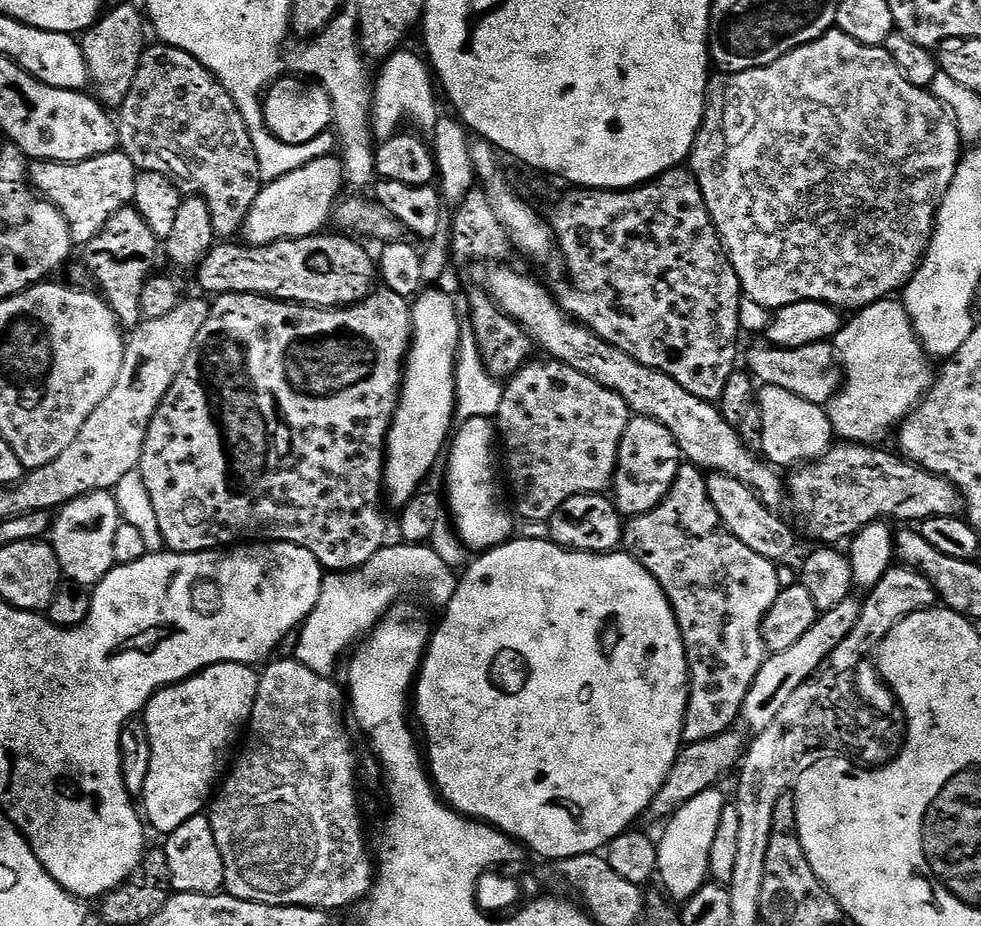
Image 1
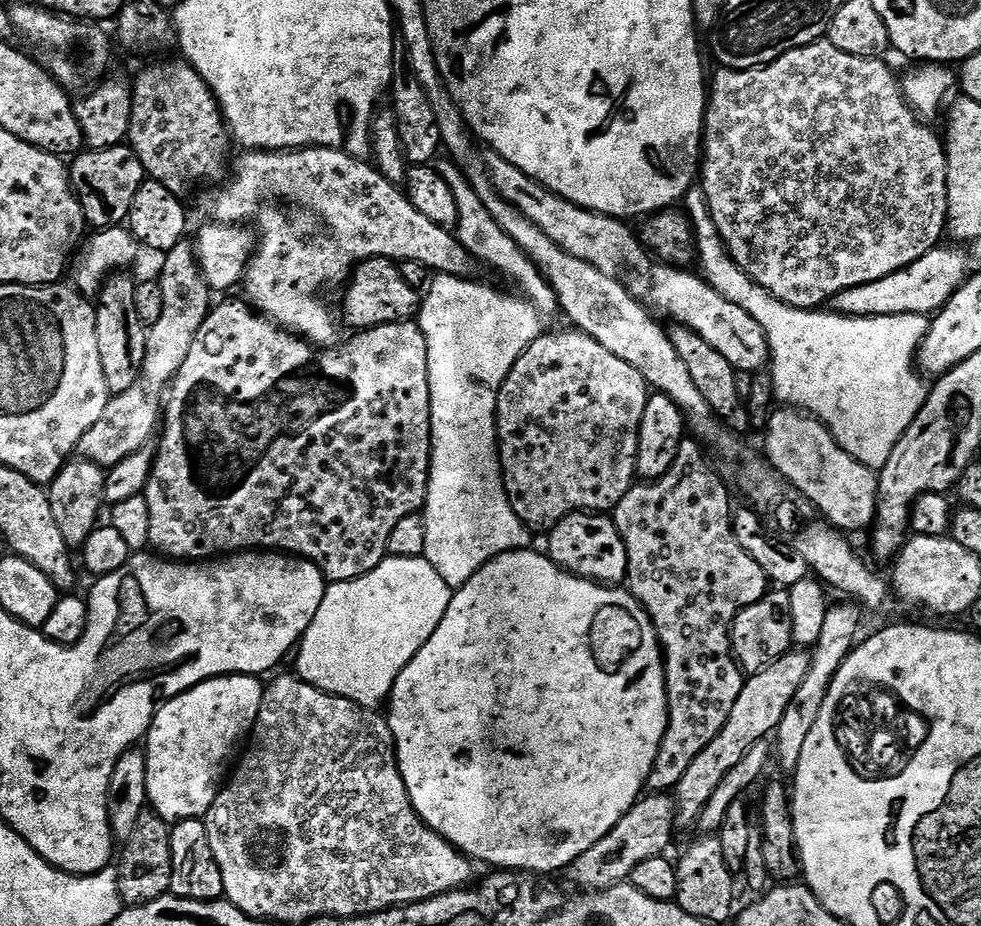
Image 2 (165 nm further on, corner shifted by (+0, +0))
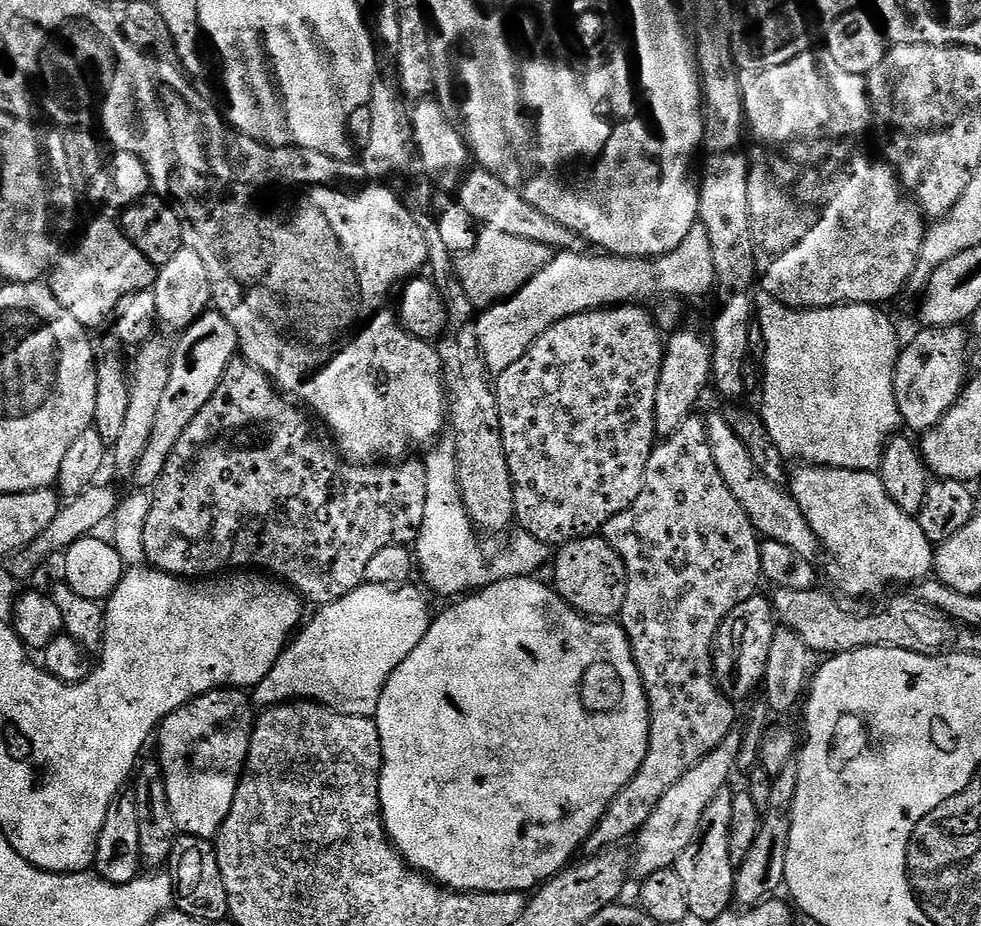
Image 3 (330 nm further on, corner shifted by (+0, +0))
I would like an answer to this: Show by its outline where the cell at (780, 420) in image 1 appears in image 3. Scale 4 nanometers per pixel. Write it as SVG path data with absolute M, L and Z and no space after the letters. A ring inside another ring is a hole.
M800 466L790 476L790 491L798 502L810 530L820 540L820 547L834 563L828 568L828 576L832 579L831 587L841 597L849 596L856 600L859 596L872 596L875 592L884 592L891 584L915 585L929 579L934 572L934 546L922 534L919 519L908 516L894 502L890 502L890 494L886 494L886 486L882 486L879 475L873 472L859 472L845 468L822 468L819 466Z

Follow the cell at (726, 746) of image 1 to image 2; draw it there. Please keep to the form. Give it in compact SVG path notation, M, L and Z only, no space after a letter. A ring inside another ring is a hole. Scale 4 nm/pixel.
M648 794L637 800L635 806L621 818L618 826L606 834L586 854L579 856L566 870L577 889L590 892L601 892L607 888L613 888L616 884L623 884L629 879L634 866L646 862L646 858L663 856L672 844L672 835L677 835L676 826L676 802L668 794Z

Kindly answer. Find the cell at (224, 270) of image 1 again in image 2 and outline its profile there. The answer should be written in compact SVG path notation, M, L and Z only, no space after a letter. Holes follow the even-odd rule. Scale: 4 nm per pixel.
M366 260L353 271L344 292L344 320L352 330L363 330L394 322L413 319L419 313L422 303L421 293L406 278L402 278L400 264L391 260Z

